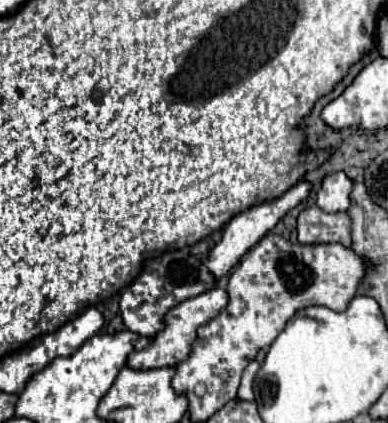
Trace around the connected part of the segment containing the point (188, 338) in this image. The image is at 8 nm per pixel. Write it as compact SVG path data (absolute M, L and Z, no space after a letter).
M213 288L211 292L199 294L191 300L181 302L179 306L171 308L169 314L165 316L165 328L161 332L155 334L153 344L141 352L133 352L129 354L127 366L129 368L137 368L137 370L149 370L149 368L163 368L163 366L175 366L179 362L183 362L189 354L191 354L191 346L197 340L197 328L207 324L209 320L213 320L229 302L227 290L223 288Z

